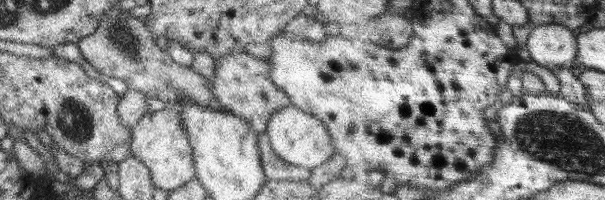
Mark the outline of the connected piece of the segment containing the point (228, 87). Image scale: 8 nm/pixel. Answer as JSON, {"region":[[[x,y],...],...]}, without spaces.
{"region":[[[233,50],[231,54],[215,59],[214,73],[207,79],[213,95],[225,110],[247,121],[247,124],[258,133],[265,133],[271,114],[279,108],[291,105],[287,94],[271,81],[269,72],[271,72],[271,63],[266,59]]]}

